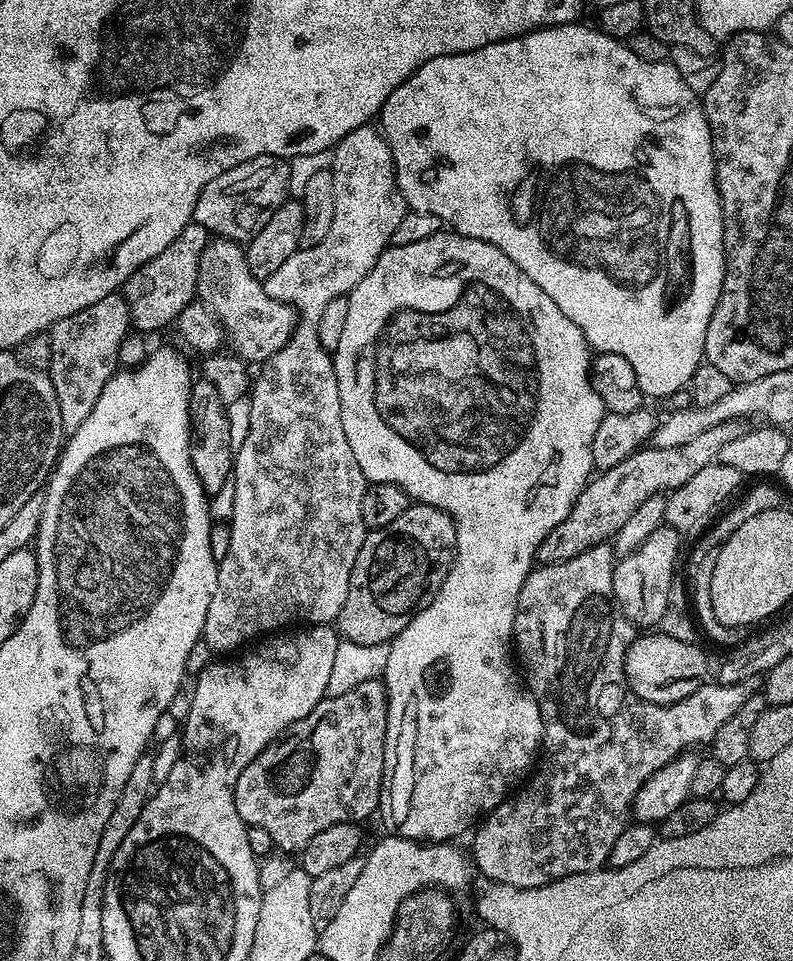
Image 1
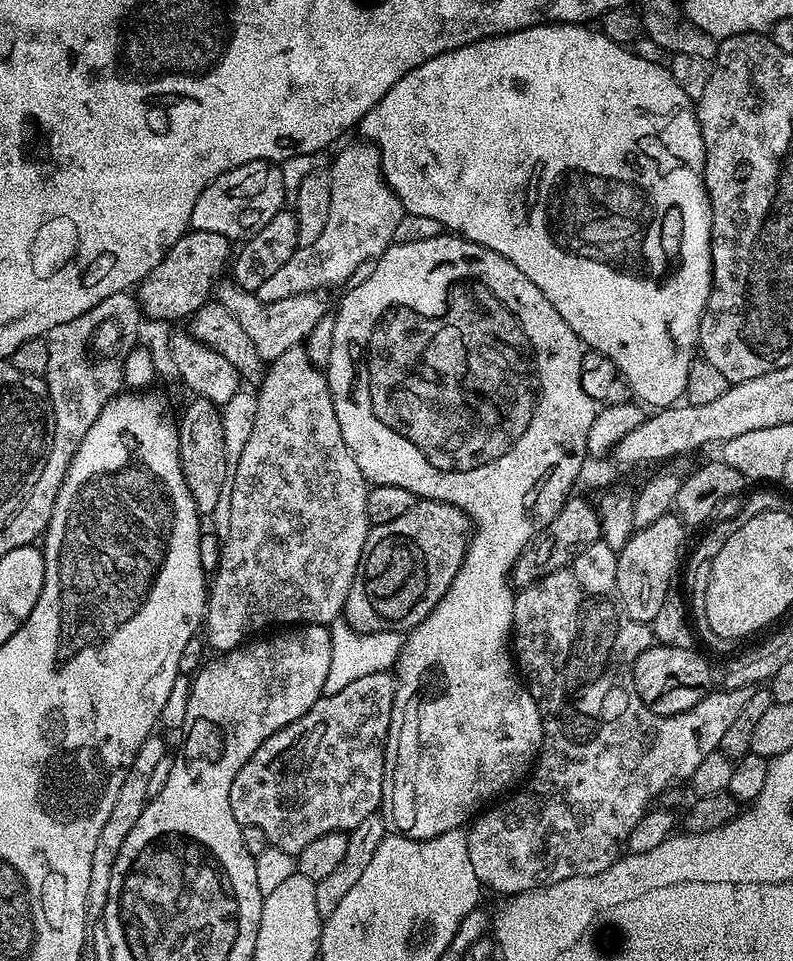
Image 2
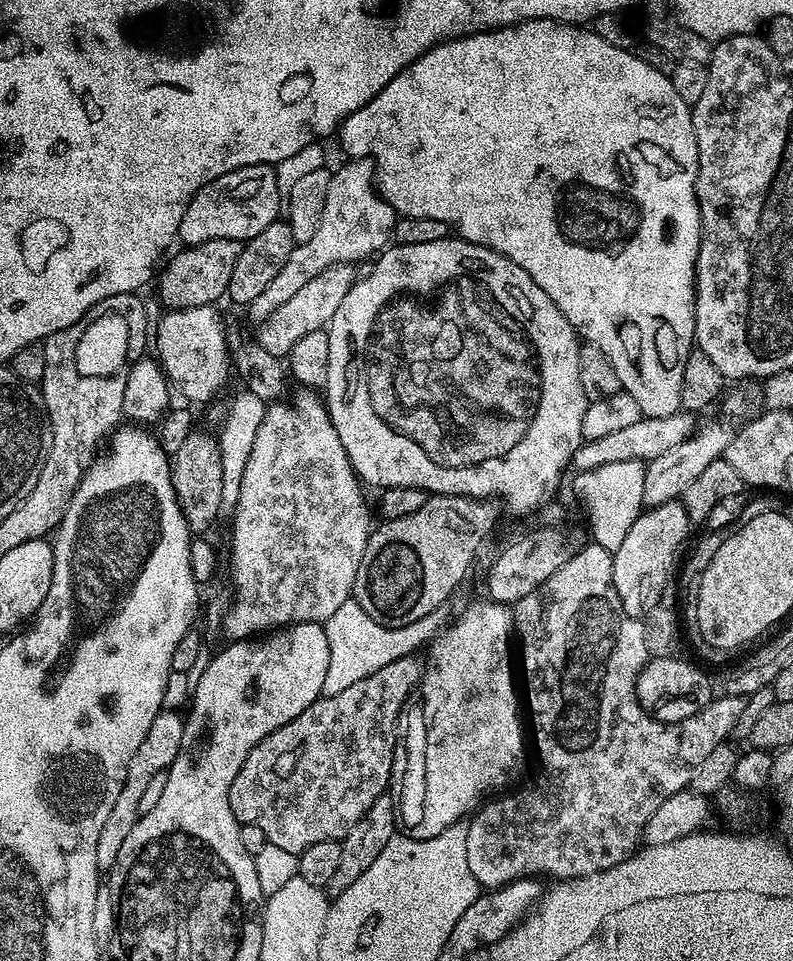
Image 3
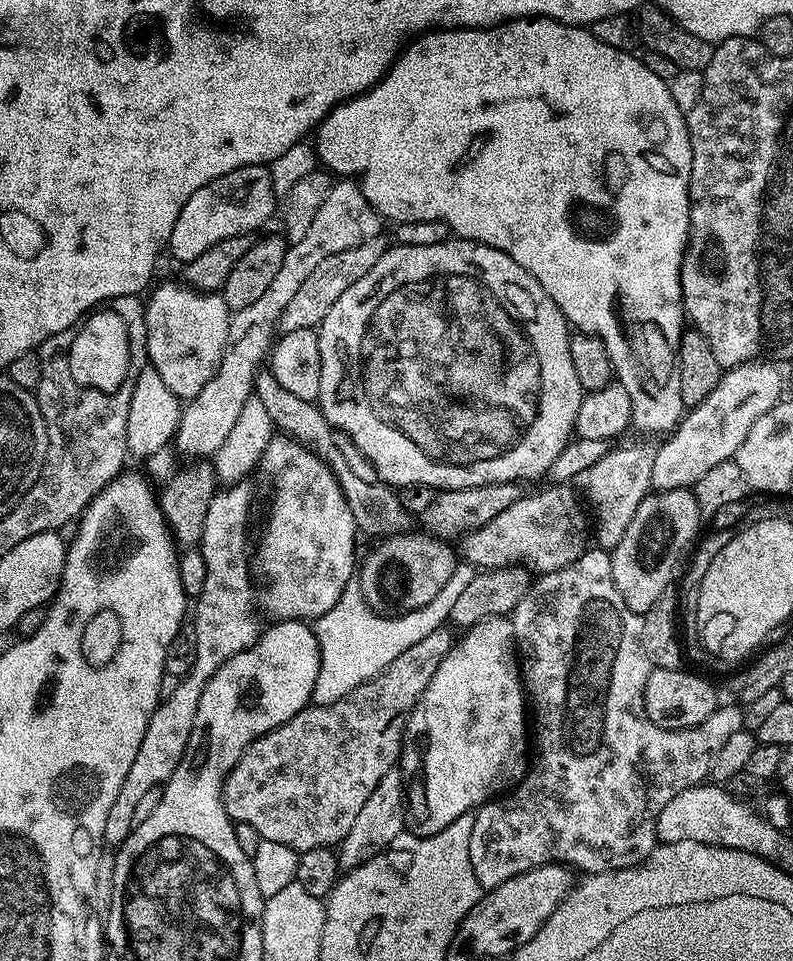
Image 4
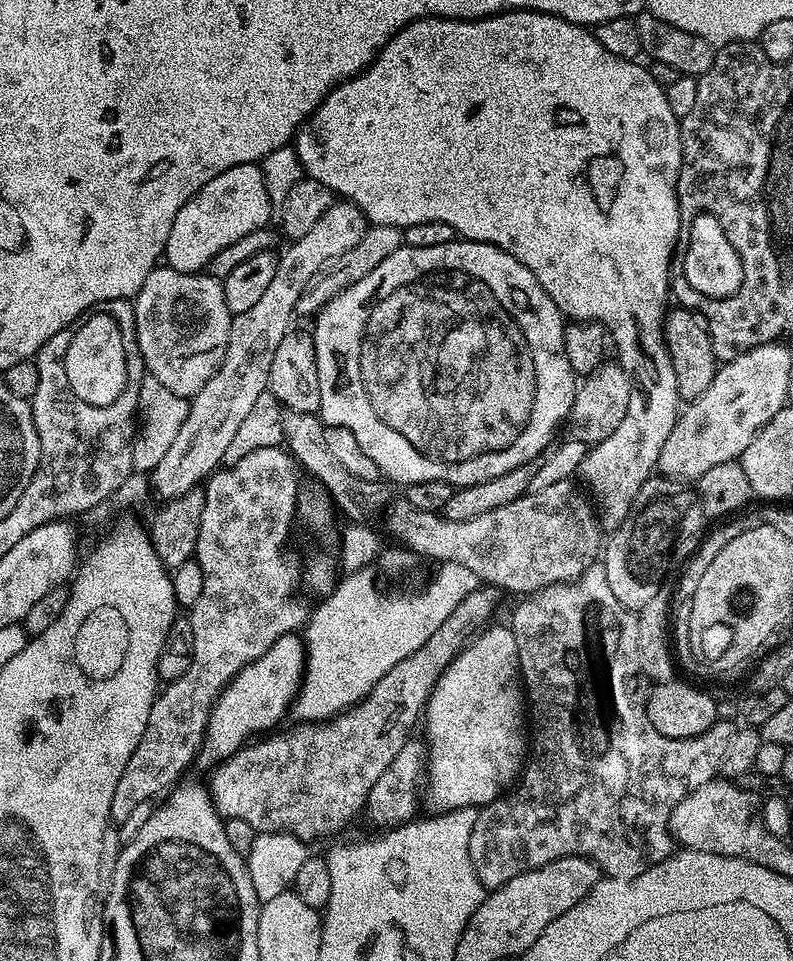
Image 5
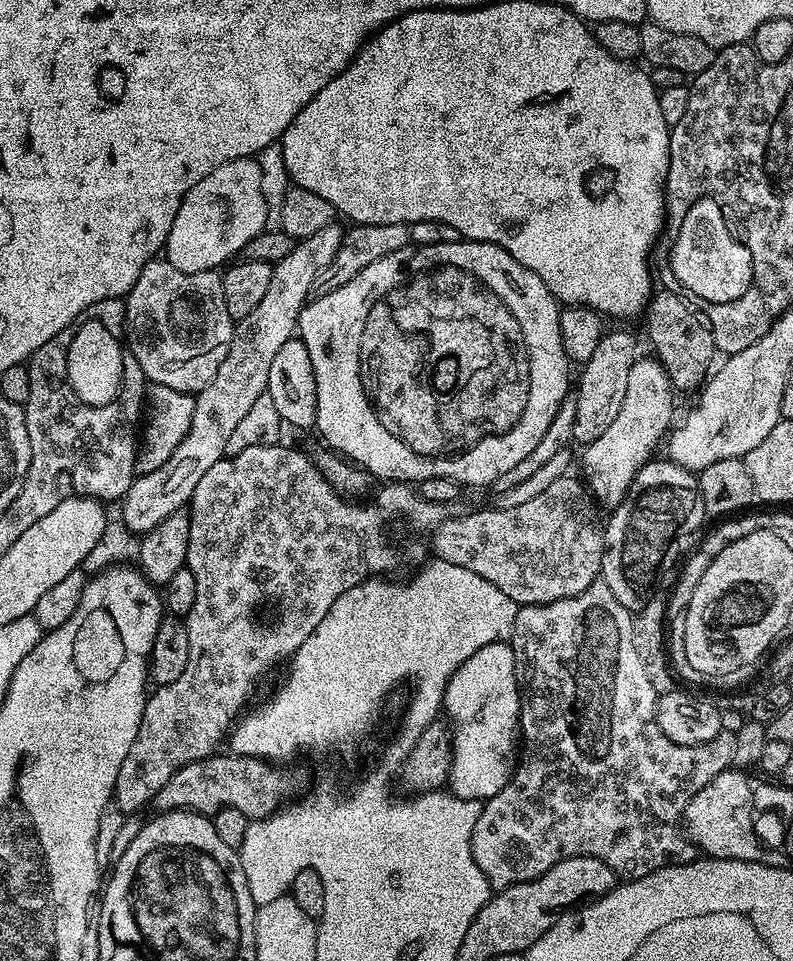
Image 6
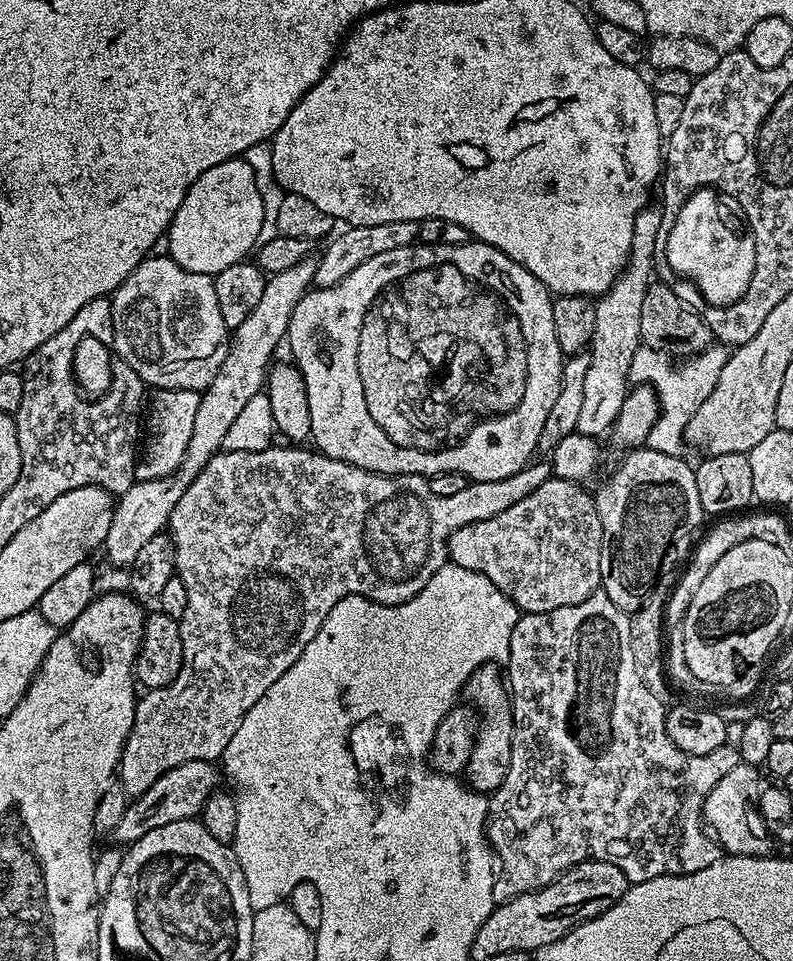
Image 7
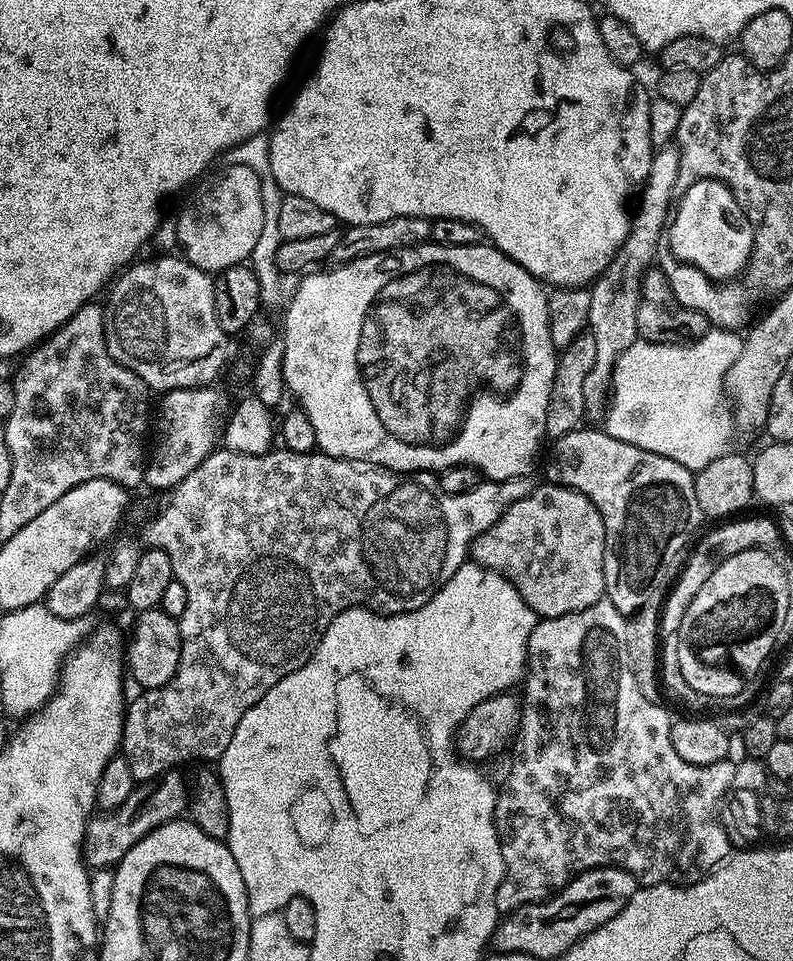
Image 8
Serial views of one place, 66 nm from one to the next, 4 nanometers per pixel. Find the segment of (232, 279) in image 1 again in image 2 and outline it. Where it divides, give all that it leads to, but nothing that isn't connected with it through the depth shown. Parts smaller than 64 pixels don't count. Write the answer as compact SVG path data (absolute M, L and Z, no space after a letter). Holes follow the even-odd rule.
M224 282L219 285L218 299L221 304L238 318L242 330L246 330L246 338L254 342L258 354L266 362L277 360L286 350L301 347L307 341L310 330L325 316L325 309L312 308L307 312L304 308L291 308L288 302L263 304L253 293L243 292L235 283Z

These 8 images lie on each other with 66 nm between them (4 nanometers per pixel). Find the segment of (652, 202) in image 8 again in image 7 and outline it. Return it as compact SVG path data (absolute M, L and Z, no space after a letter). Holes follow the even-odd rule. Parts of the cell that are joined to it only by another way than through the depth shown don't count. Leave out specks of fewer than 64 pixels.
M655 206L640 211L636 219L632 252L628 255L628 263L625 264L623 272L620 273L611 290L596 300L598 319L594 321L594 338L588 352L590 370L586 370L582 410L576 427L576 431L584 436L600 438L603 432L611 433L622 410L622 402L630 391L628 378L630 362L637 350L642 347L640 339L642 298L646 298L646 290L650 283L648 275L652 272L652 260L654 264L657 259L656 239L662 235L665 224L666 216L664 220L663 214Z

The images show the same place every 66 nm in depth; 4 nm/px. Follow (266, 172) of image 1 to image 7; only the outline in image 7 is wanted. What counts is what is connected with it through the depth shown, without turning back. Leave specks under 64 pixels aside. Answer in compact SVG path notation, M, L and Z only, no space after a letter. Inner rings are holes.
M243 158L218 162L218 166L210 166L182 198L182 206L178 206L166 233L166 252L182 270L214 278L226 270L226 266L241 263L247 257L244 255L257 247L263 228L266 221L262 194L250 162Z

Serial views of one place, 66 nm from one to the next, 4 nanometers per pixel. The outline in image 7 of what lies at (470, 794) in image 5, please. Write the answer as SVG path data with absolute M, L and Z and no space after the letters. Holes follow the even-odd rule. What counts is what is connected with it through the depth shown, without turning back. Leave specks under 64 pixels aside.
M495 663L483 664L466 685L467 703L478 713L478 731L476 744L468 759L466 769L467 783L475 792L491 794L506 778L506 770L510 770L510 750L512 749L512 701L505 677Z

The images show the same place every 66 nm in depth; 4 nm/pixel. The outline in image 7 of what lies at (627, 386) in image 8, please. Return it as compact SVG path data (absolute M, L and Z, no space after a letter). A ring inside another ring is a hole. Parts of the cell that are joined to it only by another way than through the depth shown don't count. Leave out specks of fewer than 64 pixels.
M643 346L640 347L639 350L637 350L637 352L634 354L634 358L630 362L630 372L628 374L629 381L631 381L631 383L636 386L651 386L655 388L656 395L660 397L660 416L656 419L656 421L654 422L654 426L650 430L650 434L648 435L646 441L647 447L653 448L654 450L658 450L662 454L670 454L671 456L681 455L682 450L680 450L680 447L685 447L686 444L684 438L684 431L686 430L686 426L690 422L690 418L694 414L694 410L698 410L698 406L702 403L702 401L704 401L706 398L710 398L710 394L712 393L712 391L714 390L714 386L718 382L718 374L722 370L722 366L726 366L726 362L728 361L729 355L730 352L727 347L709 346L709 348L705 350L705 352L699 352L699 354L697 354L696 356L687 357L687 359L685 359L683 363L681 363L684 365L682 365L681 368L679 368L679 366L676 365L679 363L673 362L671 359L669 359L669 357L665 356L663 352L655 352L653 348L645 348Z

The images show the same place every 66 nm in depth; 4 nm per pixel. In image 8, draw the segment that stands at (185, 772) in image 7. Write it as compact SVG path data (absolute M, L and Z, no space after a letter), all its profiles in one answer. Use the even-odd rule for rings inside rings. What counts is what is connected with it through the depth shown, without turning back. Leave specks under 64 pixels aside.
M179 771L164 772L155 780L135 785L125 802L112 811L101 811L89 819L84 831L84 862L89 869L115 869L120 859L146 834L158 826L179 820L190 808L190 784L179 776Z

